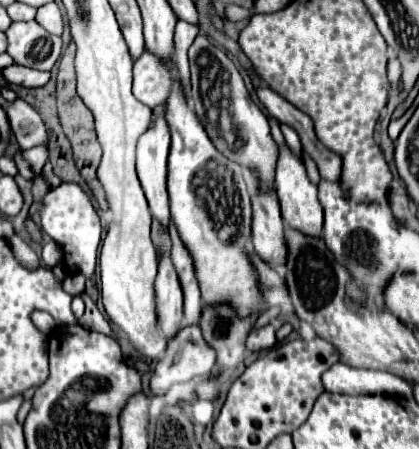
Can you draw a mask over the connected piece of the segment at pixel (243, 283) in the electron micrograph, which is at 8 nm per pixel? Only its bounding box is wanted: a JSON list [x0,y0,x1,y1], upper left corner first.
[164,77,266,315]

